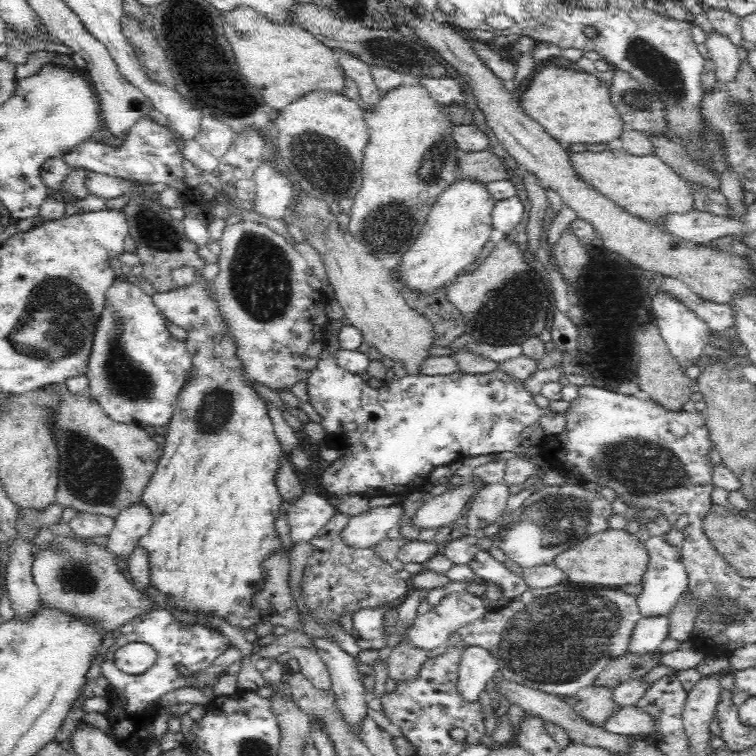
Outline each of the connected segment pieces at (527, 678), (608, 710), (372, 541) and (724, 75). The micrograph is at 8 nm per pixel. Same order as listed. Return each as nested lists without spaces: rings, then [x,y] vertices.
[[[565,579],[546,588],[527,586],[522,594],[515,596],[506,606],[492,612],[486,611],[484,616],[474,620],[472,624],[461,625],[457,633],[466,647],[480,647],[491,654],[502,676],[508,680],[551,695],[570,698],[580,688],[590,686],[610,660],[624,656],[628,637],[639,619],[636,597],[624,593],[620,588],[573,583]]]
[[[594,688],[586,700],[579,700],[571,709],[584,724],[601,727],[608,718],[622,710],[619,704],[610,700],[610,693],[608,688]]]
[[[399,504],[348,515],[346,524],[338,531],[338,539],[344,547],[372,549],[387,538],[387,532],[400,522],[402,514],[403,508]]]
[[[713,34],[705,43],[712,62],[716,65],[716,84],[727,88],[737,78],[742,62],[734,44],[728,39]]]

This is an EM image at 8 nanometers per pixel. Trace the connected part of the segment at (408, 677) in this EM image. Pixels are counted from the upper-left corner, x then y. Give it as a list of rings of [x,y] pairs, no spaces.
[[[402,641],[393,649],[390,659],[387,660],[389,677],[396,680],[397,686],[412,684],[420,678],[422,666],[428,659],[426,653],[412,650]]]

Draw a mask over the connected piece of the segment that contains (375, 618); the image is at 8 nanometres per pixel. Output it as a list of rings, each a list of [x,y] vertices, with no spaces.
[[[403,599],[386,605],[357,608],[352,615],[352,637],[360,652],[380,652],[388,642],[386,618],[399,608]]]

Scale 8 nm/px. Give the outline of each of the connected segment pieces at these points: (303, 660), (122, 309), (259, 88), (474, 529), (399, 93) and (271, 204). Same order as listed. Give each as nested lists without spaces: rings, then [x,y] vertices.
[[[297,646],[287,650],[291,658],[294,658],[300,666],[300,673],[307,678],[308,681],[314,683],[314,686],[320,689],[328,689],[331,687],[329,672],[324,661],[318,656],[314,647]]]
[[[118,278],[107,293],[106,308],[96,328],[94,346],[85,375],[89,380],[91,395],[102,405],[102,409],[116,420],[133,421],[142,427],[155,427],[167,424],[174,414],[184,376],[193,368],[192,354],[185,342],[168,332],[164,319],[153,305],[152,298],[125,278]]]
[[[247,7],[226,11],[222,18],[224,34],[232,46],[238,71],[271,109],[280,110],[312,89],[340,91],[344,86],[337,54],[322,47],[300,26],[276,23]]]
[[[504,482],[477,491],[466,516],[466,530],[469,534],[475,535],[488,530],[492,524],[500,524],[509,496],[508,485]]]
[[[416,84],[394,88],[392,92],[382,96],[374,112],[365,112],[369,136],[362,150],[362,182],[352,196],[347,226],[354,238],[365,246],[370,256],[376,260],[390,263],[401,257],[418,238],[430,212],[430,206],[436,204],[440,194],[458,181],[455,168],[461,154],[450,140],[451,124],[439,111],[439,106],[420,84]]]
[[[259,165],[252,176],[255,193],[249,209],[260,218],[285,219],[291,205],[290,187],[269,166]]]

